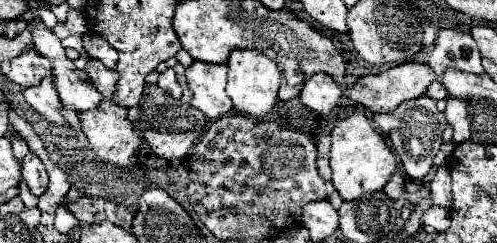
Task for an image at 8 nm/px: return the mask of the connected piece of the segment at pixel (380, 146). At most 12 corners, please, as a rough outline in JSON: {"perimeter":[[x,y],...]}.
{"perimeter":[[365,114],[331,132],[331,182],[343,200],[383,190],[395,154]]}

